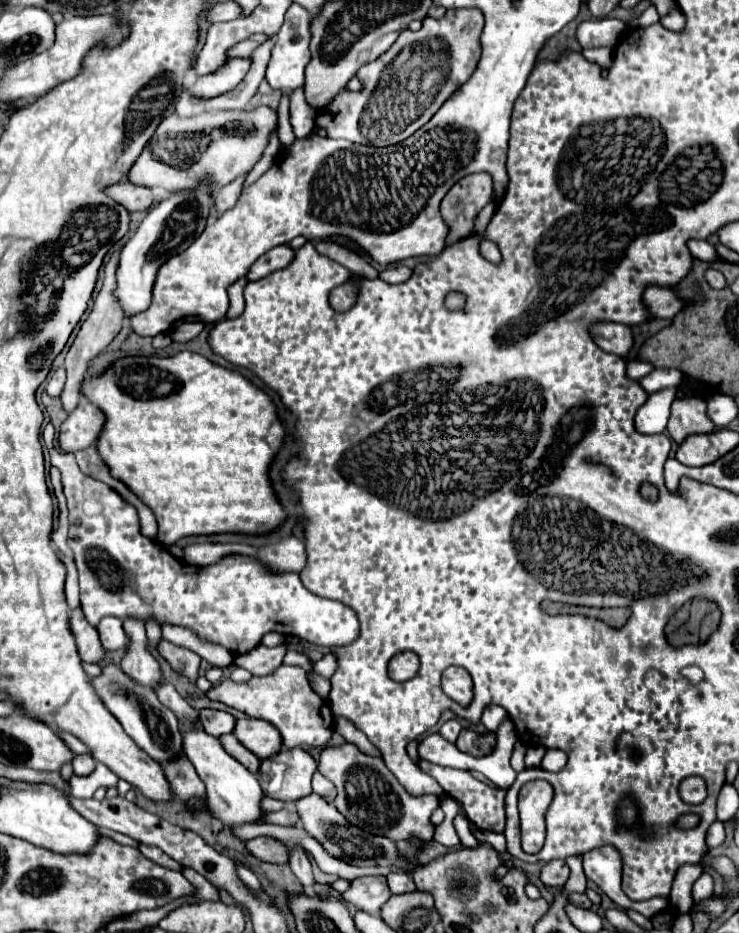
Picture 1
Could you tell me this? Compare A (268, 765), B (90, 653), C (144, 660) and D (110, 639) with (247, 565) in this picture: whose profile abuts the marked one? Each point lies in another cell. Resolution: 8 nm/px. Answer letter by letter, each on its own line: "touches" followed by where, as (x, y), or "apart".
A: apart
B: touches (85, 617)
C: touches (134, 617)
D: touches (109, 615)

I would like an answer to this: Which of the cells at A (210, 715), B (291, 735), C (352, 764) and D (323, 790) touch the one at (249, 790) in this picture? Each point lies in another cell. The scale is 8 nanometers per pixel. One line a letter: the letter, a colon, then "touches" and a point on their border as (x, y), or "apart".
A: touches (206, 730)
B: apart
C: apart
D: apart

